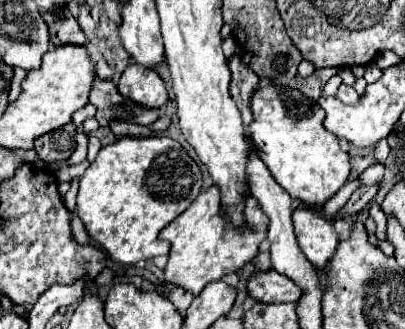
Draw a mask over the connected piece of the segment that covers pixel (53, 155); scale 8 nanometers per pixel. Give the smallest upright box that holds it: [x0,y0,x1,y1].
[35,123,77,163]

